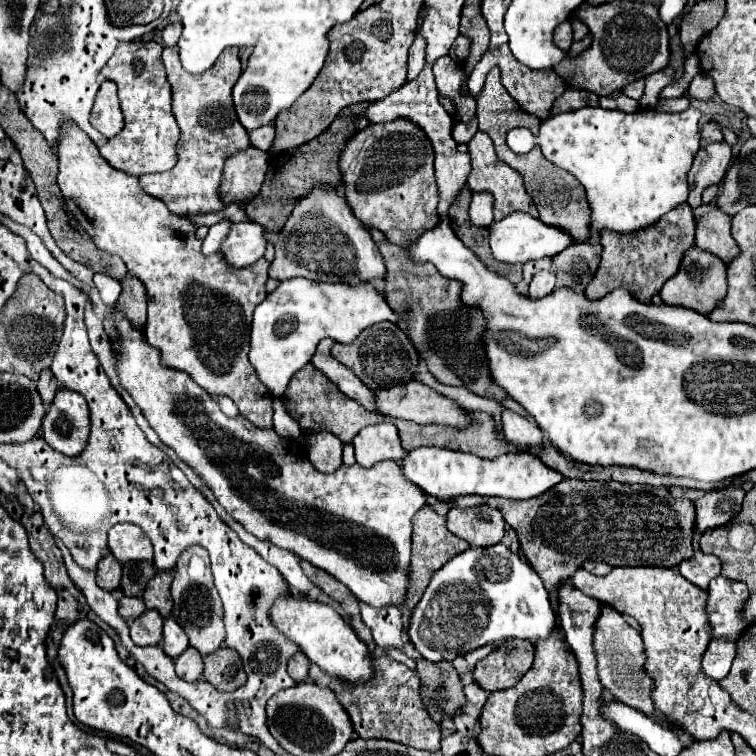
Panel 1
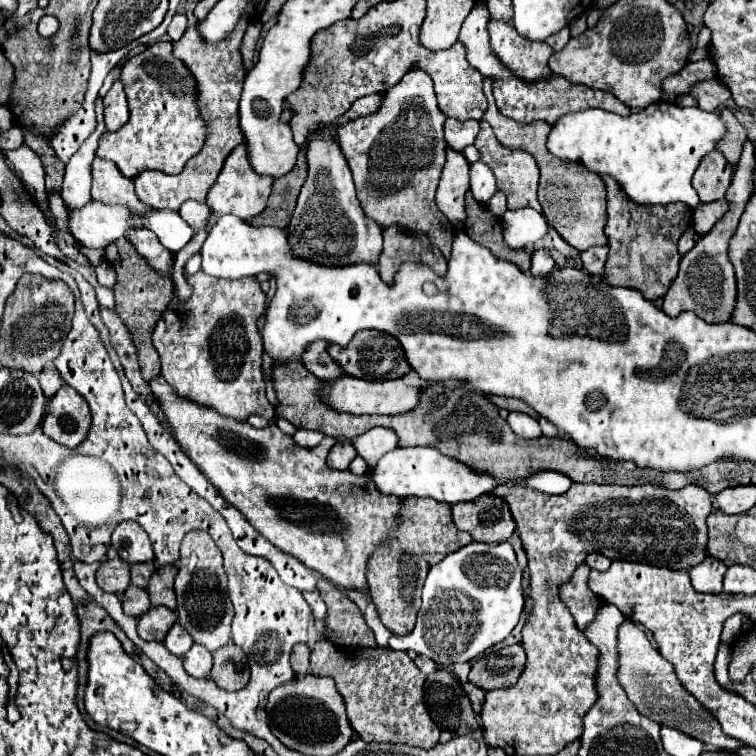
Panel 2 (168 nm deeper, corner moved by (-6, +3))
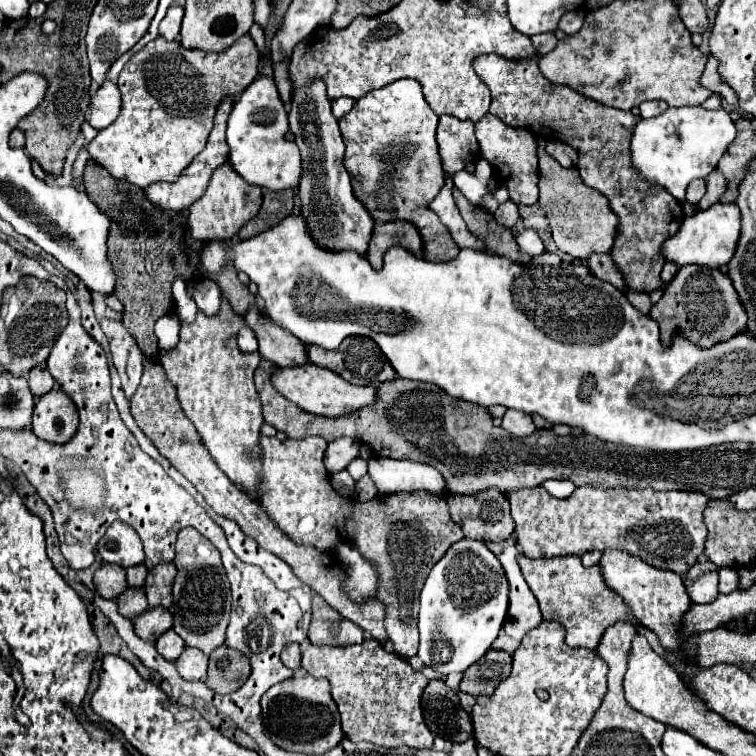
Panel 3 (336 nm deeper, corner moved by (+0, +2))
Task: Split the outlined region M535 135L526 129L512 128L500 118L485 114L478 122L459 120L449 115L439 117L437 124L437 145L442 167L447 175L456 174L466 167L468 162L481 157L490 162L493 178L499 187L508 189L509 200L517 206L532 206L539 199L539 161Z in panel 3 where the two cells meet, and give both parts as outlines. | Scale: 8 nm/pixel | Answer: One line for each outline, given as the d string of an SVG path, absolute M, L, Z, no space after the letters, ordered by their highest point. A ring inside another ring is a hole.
M485 114L475 122L475 135L478 141L479 156L490 162L493 178L499 187L508 189L509 200L517 206L532 206L539 199L539 161L535 135L526 129L512 128L500 118Z
M449 115L440 116L436 139L442 167L447 175L456 174L464 169L468 162L481 158L475 123L472 120L459 120Z

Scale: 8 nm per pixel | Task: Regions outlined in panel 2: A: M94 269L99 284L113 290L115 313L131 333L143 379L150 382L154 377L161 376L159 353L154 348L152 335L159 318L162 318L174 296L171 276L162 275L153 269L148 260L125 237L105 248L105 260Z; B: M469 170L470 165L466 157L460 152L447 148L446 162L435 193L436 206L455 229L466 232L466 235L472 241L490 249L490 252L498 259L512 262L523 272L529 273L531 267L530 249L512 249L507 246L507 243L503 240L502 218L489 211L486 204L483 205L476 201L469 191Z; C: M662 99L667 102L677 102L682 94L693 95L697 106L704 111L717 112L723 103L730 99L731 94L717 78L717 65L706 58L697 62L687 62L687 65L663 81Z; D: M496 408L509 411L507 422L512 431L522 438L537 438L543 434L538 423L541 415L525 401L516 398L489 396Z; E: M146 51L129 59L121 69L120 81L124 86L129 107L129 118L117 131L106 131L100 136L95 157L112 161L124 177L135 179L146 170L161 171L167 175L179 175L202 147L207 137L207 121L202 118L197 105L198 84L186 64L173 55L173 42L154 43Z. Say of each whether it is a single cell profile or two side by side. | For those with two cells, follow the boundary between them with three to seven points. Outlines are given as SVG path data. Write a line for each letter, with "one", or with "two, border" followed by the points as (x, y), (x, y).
A: two, border (105, 259), (117, 276), (112, 287), (113, 289)
B: two, border (468, 189), (464, 195), (466, 217), (463, 230)
C: two, border (716, 78), (701, 80), (689, 93)
D: two, border (510, 412), (512, 410), (524, 412), (536, 420)
E: one

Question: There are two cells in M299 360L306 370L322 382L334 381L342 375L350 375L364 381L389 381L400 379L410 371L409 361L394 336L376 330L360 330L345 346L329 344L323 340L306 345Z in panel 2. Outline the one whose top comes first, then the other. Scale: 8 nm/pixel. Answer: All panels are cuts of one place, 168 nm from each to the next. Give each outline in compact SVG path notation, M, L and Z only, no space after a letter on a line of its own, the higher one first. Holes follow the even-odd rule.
M360 330L345 346L328 344L326 352L338 363L345 375L364 381L389 381L400 379L410 371L409 361L400 343L394 336L376 330Z
M323 340L313 341L306 345L302 357L299 358L306 370L321 379L322 382L334 381L345 374L338 363L334 362L326 352L328 344Z

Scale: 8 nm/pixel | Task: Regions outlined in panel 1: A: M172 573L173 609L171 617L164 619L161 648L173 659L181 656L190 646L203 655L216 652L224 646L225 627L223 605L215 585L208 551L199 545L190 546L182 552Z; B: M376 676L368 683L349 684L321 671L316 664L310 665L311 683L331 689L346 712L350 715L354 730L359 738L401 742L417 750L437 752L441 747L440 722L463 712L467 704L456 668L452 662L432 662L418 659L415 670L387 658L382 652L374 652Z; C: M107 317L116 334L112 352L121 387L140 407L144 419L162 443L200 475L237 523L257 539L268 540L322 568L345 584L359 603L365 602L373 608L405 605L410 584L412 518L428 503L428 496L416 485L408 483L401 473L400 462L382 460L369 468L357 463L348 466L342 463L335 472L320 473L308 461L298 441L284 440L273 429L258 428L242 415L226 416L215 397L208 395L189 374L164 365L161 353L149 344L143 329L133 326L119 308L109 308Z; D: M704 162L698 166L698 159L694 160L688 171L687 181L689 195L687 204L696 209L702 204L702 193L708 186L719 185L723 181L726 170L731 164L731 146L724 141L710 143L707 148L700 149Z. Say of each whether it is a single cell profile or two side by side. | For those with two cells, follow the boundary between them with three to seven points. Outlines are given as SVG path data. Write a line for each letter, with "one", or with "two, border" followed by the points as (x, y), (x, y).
A: two, border (171, 616), (187, 635), (190, 645)
B: two, border (415, 670), (420, 683), (419, 693), (421, 700), (428, 714), (439, 723)
C: one
D: one

